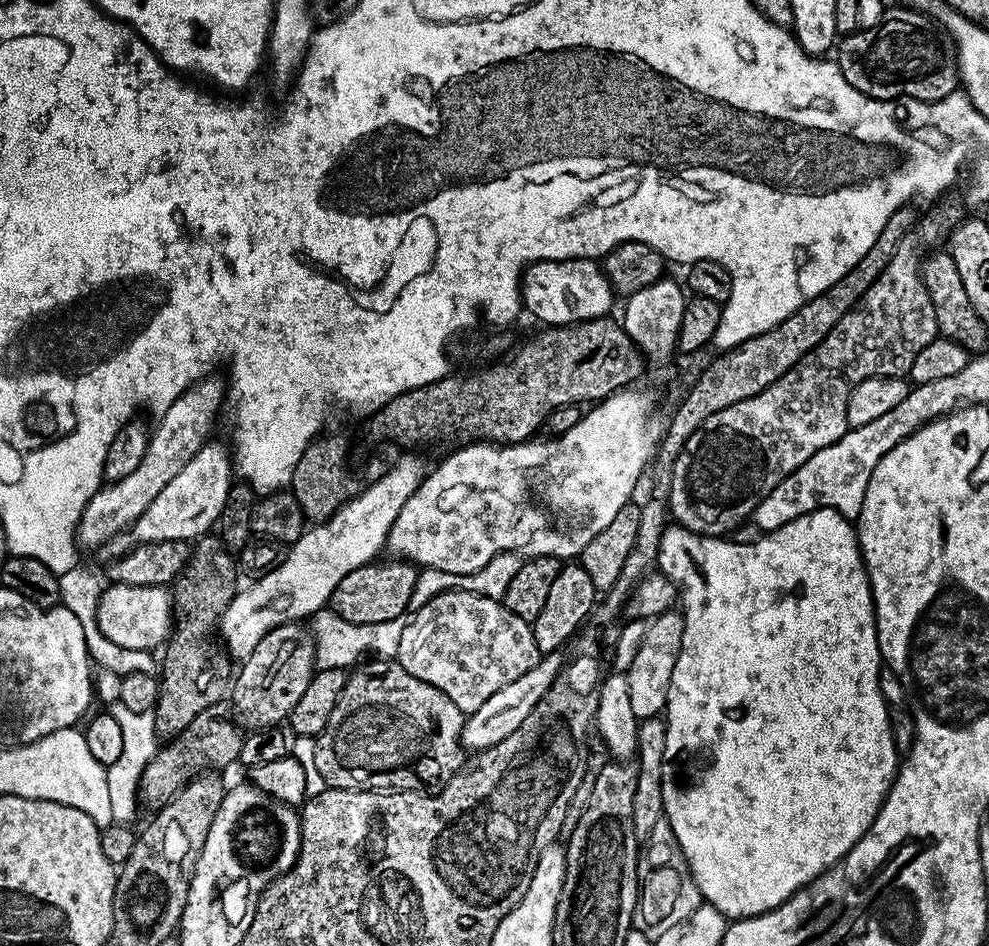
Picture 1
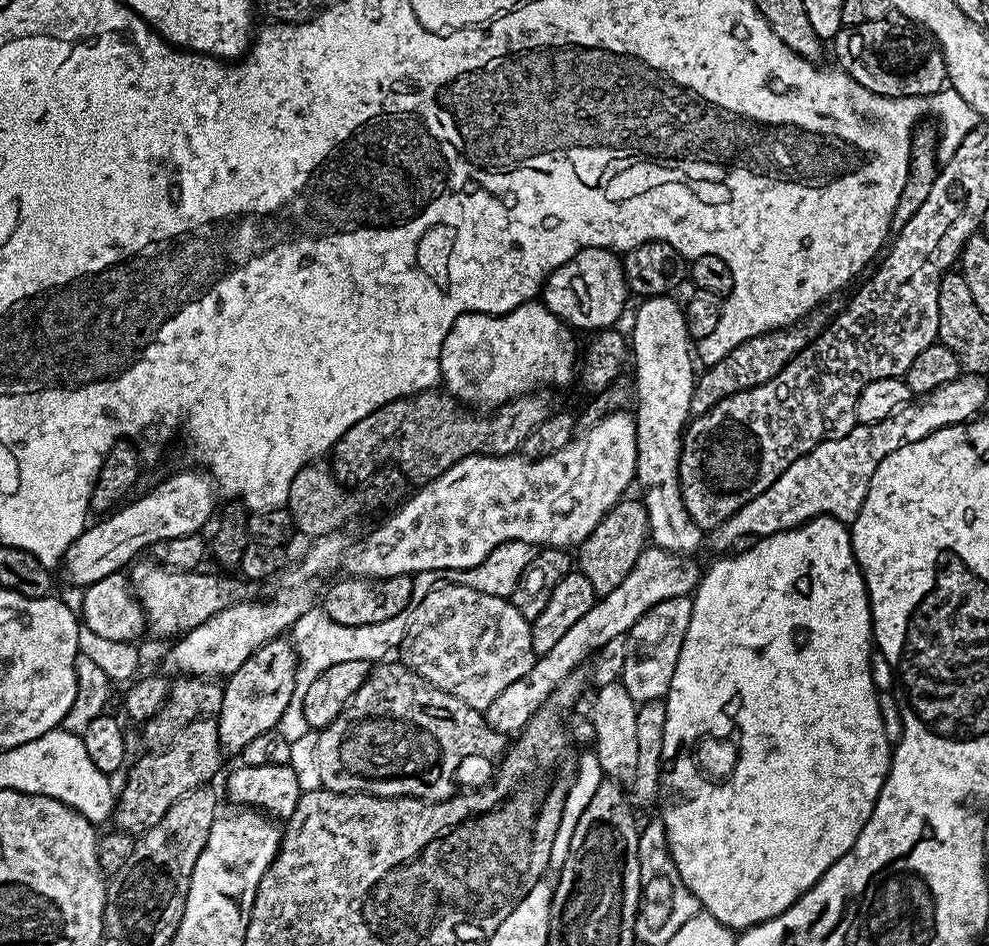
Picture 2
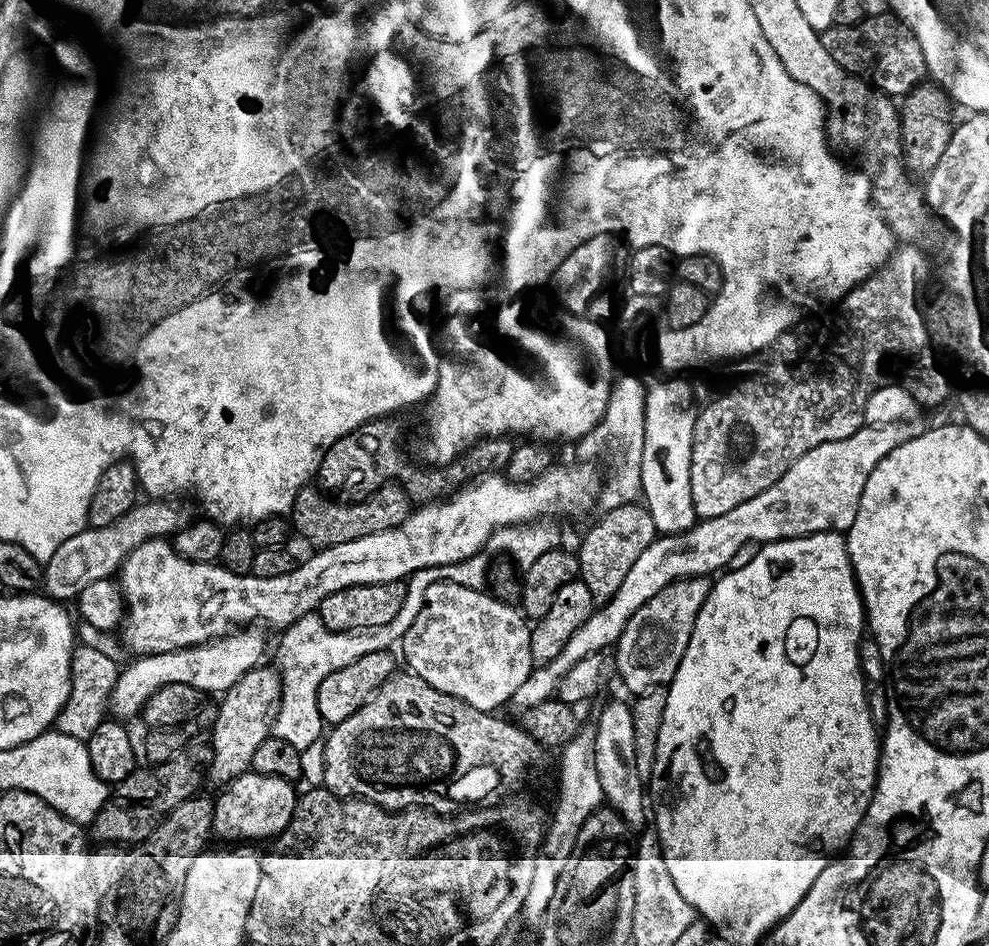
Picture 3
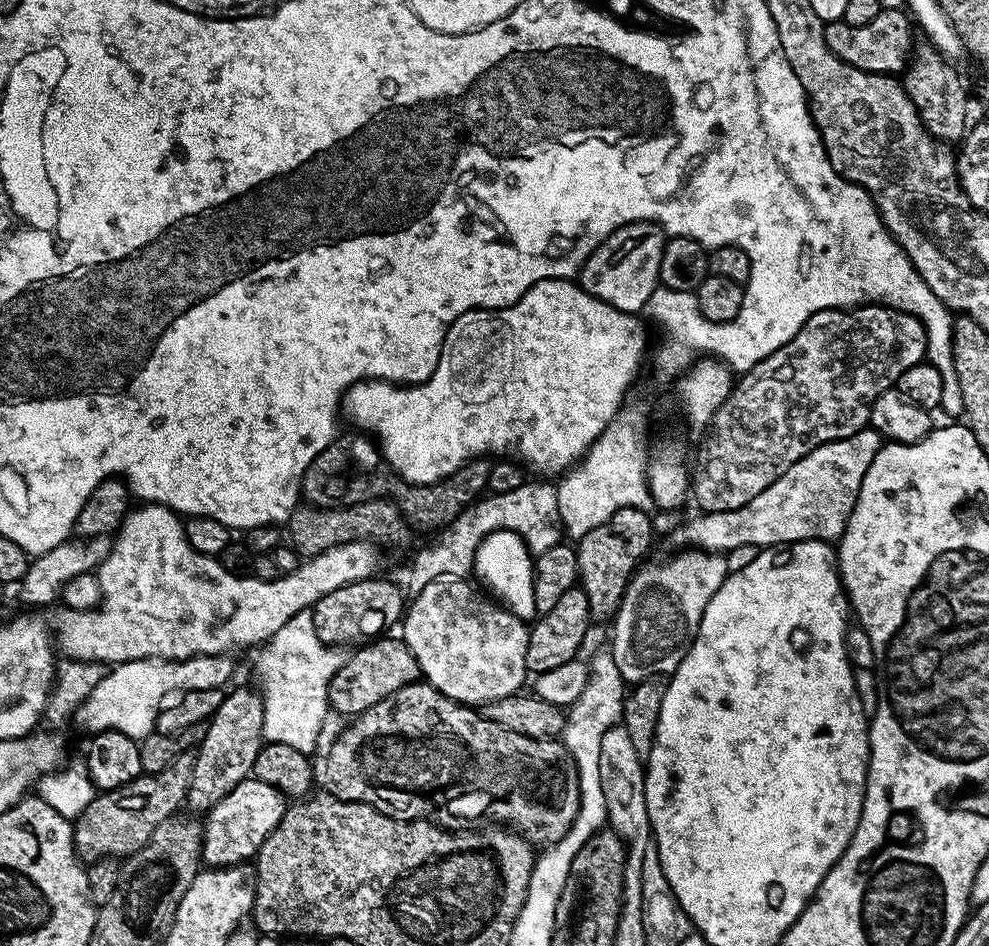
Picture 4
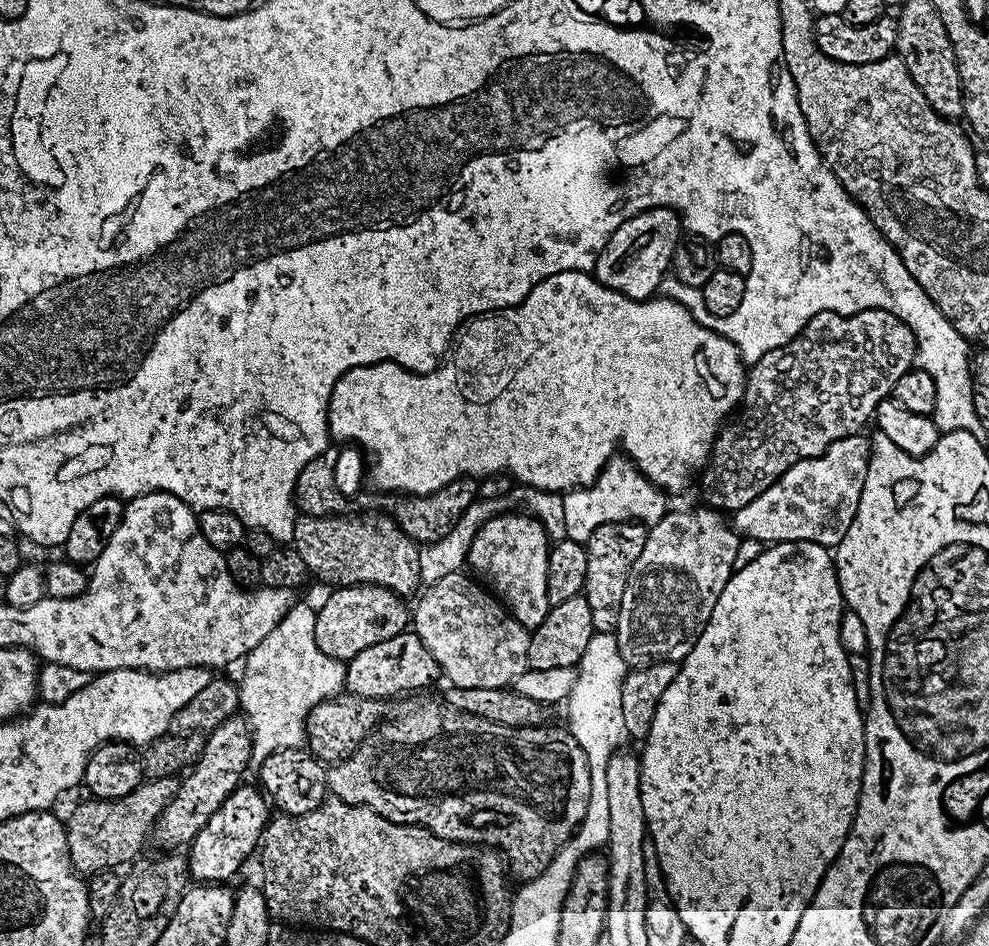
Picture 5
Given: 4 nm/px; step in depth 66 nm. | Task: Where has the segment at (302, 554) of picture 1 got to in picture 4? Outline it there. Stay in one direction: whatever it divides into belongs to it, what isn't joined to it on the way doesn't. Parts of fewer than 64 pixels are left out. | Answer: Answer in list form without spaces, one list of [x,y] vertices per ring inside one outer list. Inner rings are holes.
[[[225,654],[195,656],[189,660],[135,660],[117,664],[82,701],[75,711],[74,720],[88,734],[121,732],[139,742],[156,731],[156,719],[169,698],[194,690],[223,689],[224,683],[232,676],[232,658]]]

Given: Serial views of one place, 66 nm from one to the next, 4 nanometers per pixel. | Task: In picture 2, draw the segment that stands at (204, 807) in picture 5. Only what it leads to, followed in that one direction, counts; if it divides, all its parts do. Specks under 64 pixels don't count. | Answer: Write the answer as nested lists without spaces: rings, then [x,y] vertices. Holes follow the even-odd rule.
[[[277,638],[262,645],[224,684],[222,710],[216,720],[220,746],[236,756],[259,734],[273,731],[285,713],[296,689],[297,654],[291,641]]]

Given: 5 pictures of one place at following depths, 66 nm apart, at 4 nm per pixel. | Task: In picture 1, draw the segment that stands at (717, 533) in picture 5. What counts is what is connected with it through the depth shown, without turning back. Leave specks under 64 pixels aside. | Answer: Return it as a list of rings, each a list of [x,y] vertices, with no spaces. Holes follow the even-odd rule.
[[[676,610],[664,612],[648,624],[646,634],[642,638],[642,646],[638,646],[638,654],[634,654],[634,662],[630,662],[626,673],[630,690],[630,707],[633,708],[637,721],[660,716],[665,711],[670,674],[674,674],[674,662],[678,662],[678,650],[682,650],[683,629],[683,615]]]

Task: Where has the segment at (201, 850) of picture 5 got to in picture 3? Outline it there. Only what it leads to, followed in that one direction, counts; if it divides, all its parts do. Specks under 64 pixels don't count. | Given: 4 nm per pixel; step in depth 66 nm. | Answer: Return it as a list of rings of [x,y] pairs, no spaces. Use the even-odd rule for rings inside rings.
[[[246,771],[241,776],[234,778],[228,784],[223,785],[220,797],[215,797],[212,805],[212,831],[224,842],[252,842],[248,840],[264,840],[279,836],[282,830],[290,822],[290,818],[296,809],[298,792],[295,792],[293,781],[283,780],[277,776],[267,776],[254,771]]]

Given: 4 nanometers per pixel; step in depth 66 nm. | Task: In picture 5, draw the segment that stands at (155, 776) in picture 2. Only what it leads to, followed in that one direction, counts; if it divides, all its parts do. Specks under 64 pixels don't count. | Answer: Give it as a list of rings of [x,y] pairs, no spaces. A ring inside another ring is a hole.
[[[174,776],[157,780],[145,779],[143,784],[130,790],[130,794],[117,800],[88,798],[85,804],[78,805],[66,816],[68,857],[77,873],[87,878],[96,872],[119,869],[119,864],[131,865],[141,855],[139,852],[143,850],[144,843],[149,843],[156,819],[160,817],[162,810],[166,810],[179,785],[180,780]]]

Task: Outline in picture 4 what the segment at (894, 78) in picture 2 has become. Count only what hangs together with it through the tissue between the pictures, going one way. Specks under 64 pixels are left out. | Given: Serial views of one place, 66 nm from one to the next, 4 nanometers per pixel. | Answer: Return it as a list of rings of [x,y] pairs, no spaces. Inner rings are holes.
[[[885,8],[878,14],[878,18],[866,22],[866,26],[850,26],[843,18],[825,23],[824,37],[826,46],[837,58],[858,70],[900,74],[907,69],[914,52],[911,27],[913,25],[907,11]]]

